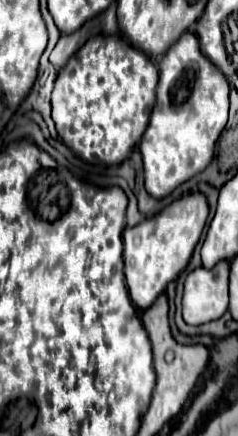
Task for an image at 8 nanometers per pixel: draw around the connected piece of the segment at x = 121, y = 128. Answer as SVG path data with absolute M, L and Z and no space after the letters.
M107 35L91 37L57 75L51 103L61 141L89 163L123 163L147 129L157 77L157 67L127 41Z

